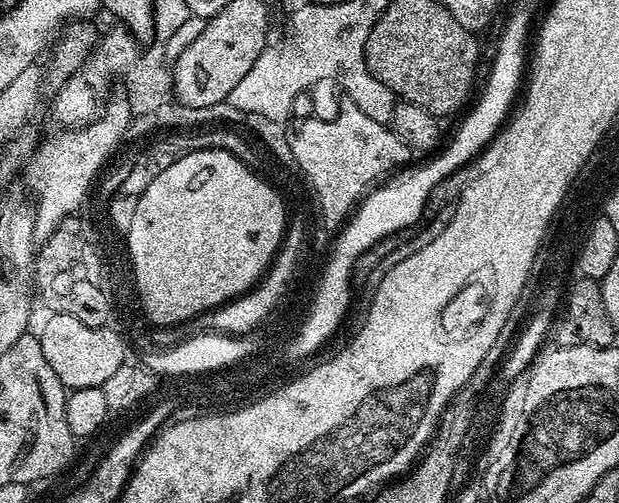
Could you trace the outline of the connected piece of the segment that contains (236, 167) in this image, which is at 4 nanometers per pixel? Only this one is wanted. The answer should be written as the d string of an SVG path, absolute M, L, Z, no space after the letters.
M215 150L208 154L196 153L193 156L184 156L176 164L170 164L159 175L151 177L146 184L147 186L142 190L142 195L137 195L136 212L130 221L129 230L125 231L124 246L129 255L132 256L135 266L138 266L140 296L146 298L148 312L160 316L160 326L174 326L180 321L186 321L187 318L190 318L189 320L197 319L201 311L217 310L218 307L233 302L234 299L261 282L268 269L267 263L279 250L277 246L273 245L276 240L274 233L280 228L280 213L284 208L276 195L275 187L265 177L259 176L234 154L230 154L226 150Z

